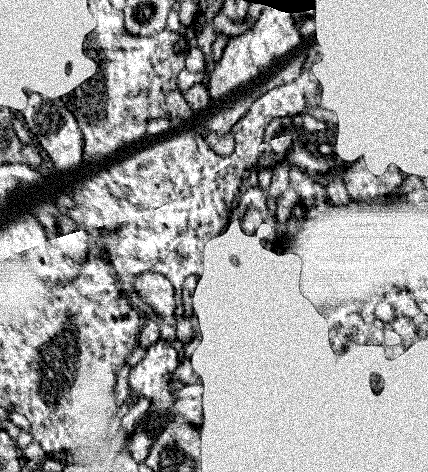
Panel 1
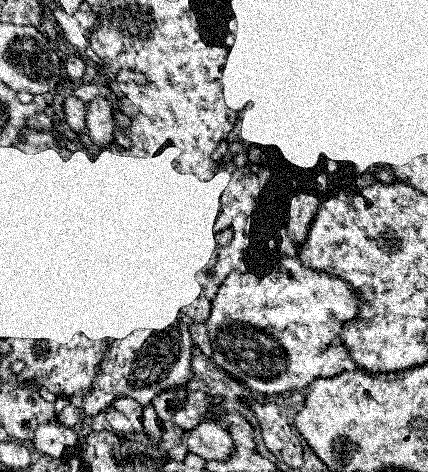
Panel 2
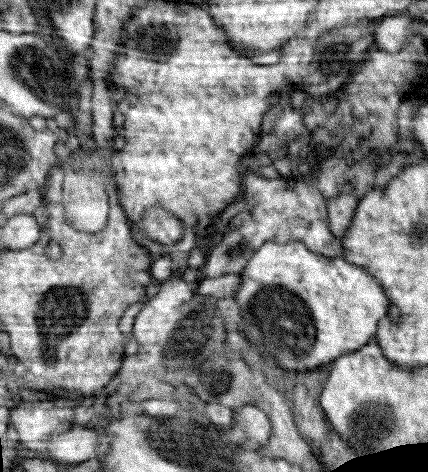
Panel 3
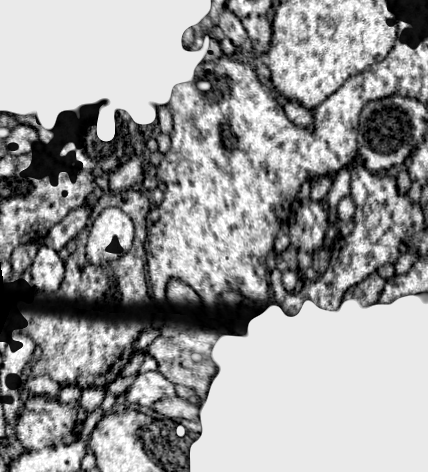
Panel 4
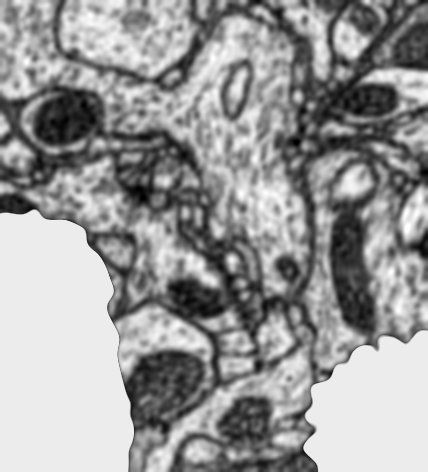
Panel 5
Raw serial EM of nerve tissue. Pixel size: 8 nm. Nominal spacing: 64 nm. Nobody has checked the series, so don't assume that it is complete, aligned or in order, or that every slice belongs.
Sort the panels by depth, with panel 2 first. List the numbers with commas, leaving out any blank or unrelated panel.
2, 3, 1, 4, 5

